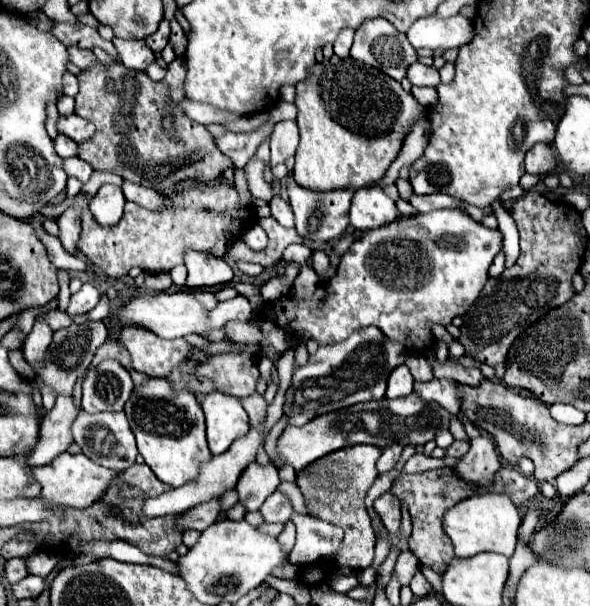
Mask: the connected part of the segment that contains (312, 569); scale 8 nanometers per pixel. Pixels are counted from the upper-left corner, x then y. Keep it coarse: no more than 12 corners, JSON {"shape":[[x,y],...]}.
{"shape":[[347,446],[296,474],[310,516],[346,532],[340,550],[300,568],[320,582],[328,564],[364,570],[376,536],[364,496],[376,446]]}

